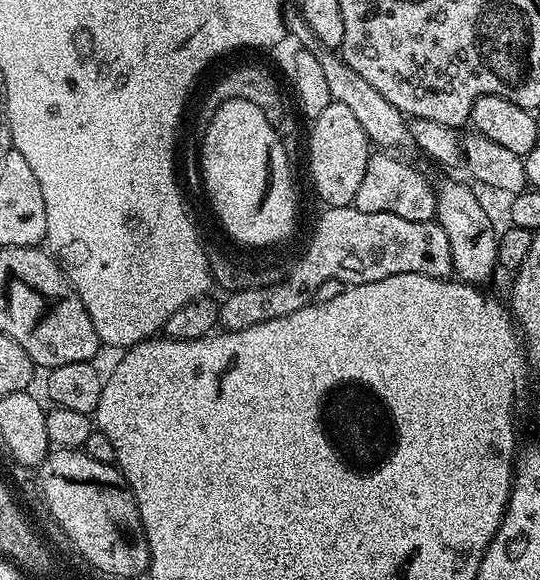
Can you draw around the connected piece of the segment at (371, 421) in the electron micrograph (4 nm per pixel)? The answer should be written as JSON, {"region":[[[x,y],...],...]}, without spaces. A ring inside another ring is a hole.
{"region":[[[346,377],[346,381],[334,381],[318,408],[318,430],[326,437],[326,445],[336,451],[338,458],[346,464],[346,469],[359,473],[362,477],[378,473],[382,465],[394,457],[398,450],[398,424],[394,422],[394,412],[386,397],[370,385],[370,381],[358,381],[358,377]]]}

